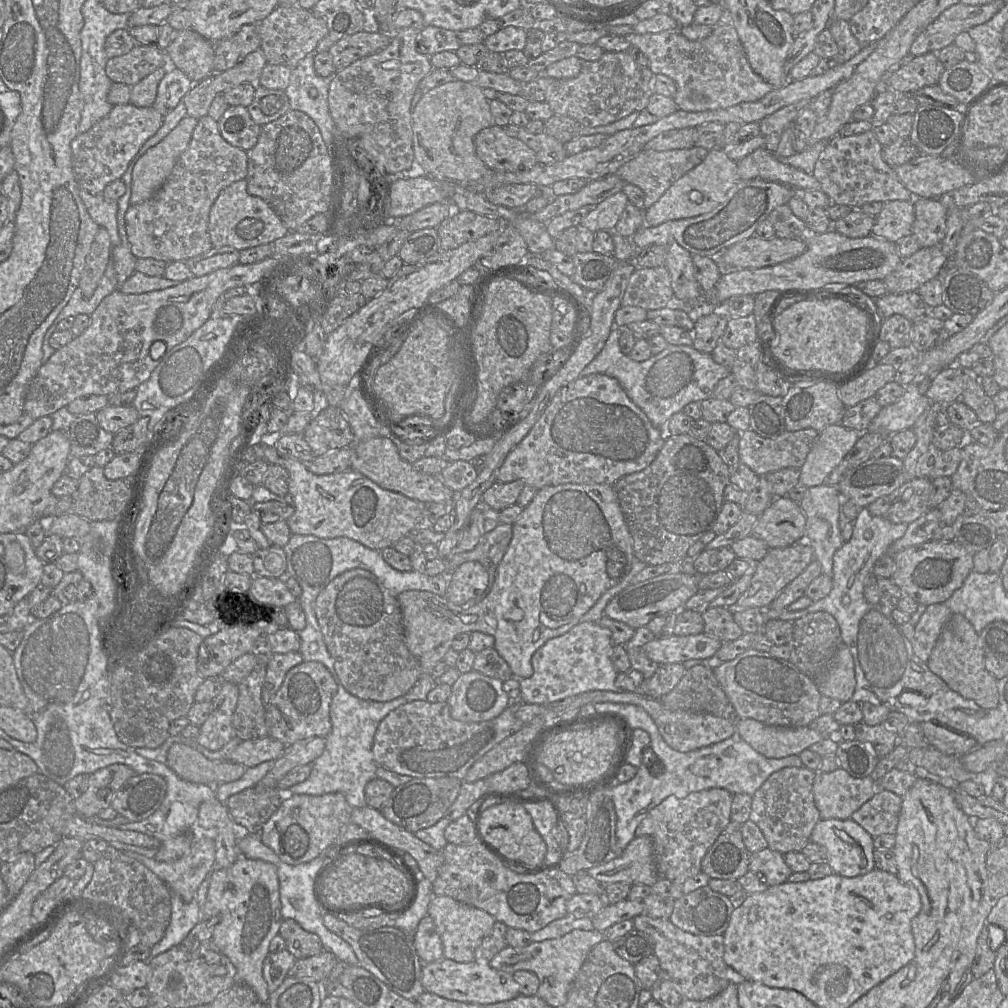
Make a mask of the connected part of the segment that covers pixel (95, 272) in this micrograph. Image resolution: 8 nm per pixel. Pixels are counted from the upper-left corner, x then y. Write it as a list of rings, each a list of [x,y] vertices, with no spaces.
[[[100,227],[85,258],[79,288],[85,298],[90,298],[102,279],[111,258],[112,244],[108,231]]]

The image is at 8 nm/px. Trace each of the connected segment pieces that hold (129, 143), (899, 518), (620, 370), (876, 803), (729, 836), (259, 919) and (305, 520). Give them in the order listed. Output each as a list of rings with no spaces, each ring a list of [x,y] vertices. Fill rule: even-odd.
[[[130,102],[114,105],[107,116],[71,142],[72,168],[78,186],[93,195],[102,194],[109,183],[121,179],[131,160],[158,131],[163,119],[152,106],[137,107]]]
[[[915,477],[891,493],[890,507],[885,518],[895,524],[910,524],[929,509],[932,480]]]
[[[613,327],[601,352],[583,369],[580,376],[604,374],[618,380],[628,397],[664,434],[672,415],[683,411],[691,402],[713,397],[718,381],[730,374],[730,369],[716,363],[711,354],[700,352],[692,345],[668,345],[645,361],[635,361],[620,349],[619,338],[623,329]]]
[[[878,788],[874,796],[865,802],[851,819],[872,837],[895,834],[902,806],[902,797]]]
[[[730,821],[703,857],[701,870],[710,878],[738,880],[749,871],[751,856],[743,843],[741,824]]]
[[[240,851],[237,860],[229,868],[221,868],[215,864],[211,872],[206,902],[202,909],[202,920],[209,921],[212,918],[218,919],[214,926],[212,941],[235,966],[235,983],[249,986],[259,1000],[268,1005],[270,993],[263,976],[263,962],[270,952],[270,942],[279,934],[283,921],[277,867],[263,860],[249,859]]]
[[[272,440],[266,442],[262,460],[269,465],[280,465],[289,473],[289,494],[295,503],[295,512],[286,521],[292,534],[325,539],[347,537],[381,552],[384,548],[393,547],[423,522],[422,503],[381,488],[360,472],[347,470],[314,474],[303,462],[279,453]]]

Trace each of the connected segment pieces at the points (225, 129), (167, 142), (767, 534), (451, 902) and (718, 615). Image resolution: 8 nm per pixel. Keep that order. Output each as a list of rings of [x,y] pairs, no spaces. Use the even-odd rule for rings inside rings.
[[[229,106],[217,121],[222,137],[232,146],[245,151],[253,148],[259,138],[261,126],[256,124],[246,107]]]
[[[185,116],[158,144],[147,150],[135,163],[132,173],[130,204],[136,205],[152,198],[171,174],[176,161],[188,147],[198,119]]]
[[[788,496],[775,497],[765,511],[759,516],[751,535],[761,539],[770,549],[783,548],[805,541],[806,516],[800,504]]]
[[[434,895],[428,906],[443,944],[444,957],[455,962],[467,963],[478,957],[478,948],[484,937],[490,934],[496,919],[487,912],[459,902],[449,896]]]
[[[713,607],[702,612],[704,633],[722,643],[739,639],[744,633],[728,608]]]

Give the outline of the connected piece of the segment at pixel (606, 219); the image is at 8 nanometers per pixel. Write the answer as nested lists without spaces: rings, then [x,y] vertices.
[[[618,192],[595,205],[580,225],[592,232],[599,230],[613,232],[628,203],[628,197],[623,192]]]

